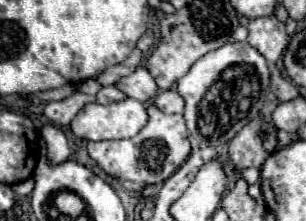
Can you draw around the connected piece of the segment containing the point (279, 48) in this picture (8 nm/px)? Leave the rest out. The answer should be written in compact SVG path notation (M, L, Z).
M262 16L248 24L248 38L246 42L256 48L268 64L276 64L286 46L288 46L288 34L284 30L284 24L276 20L276 16Z

